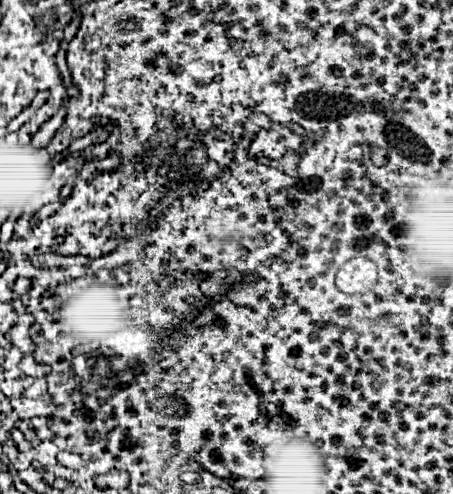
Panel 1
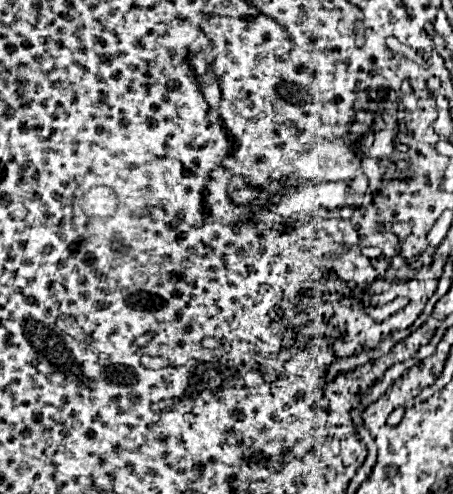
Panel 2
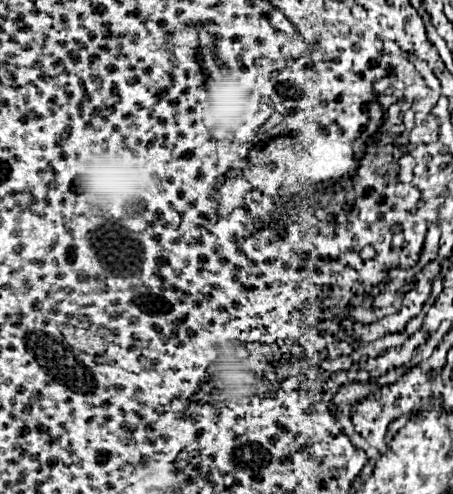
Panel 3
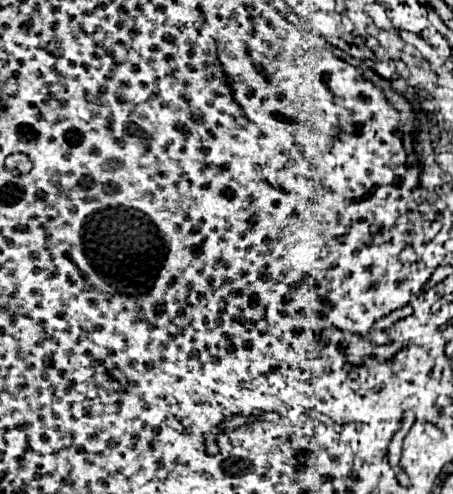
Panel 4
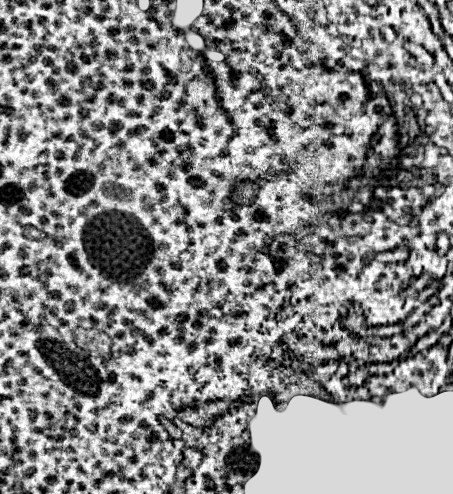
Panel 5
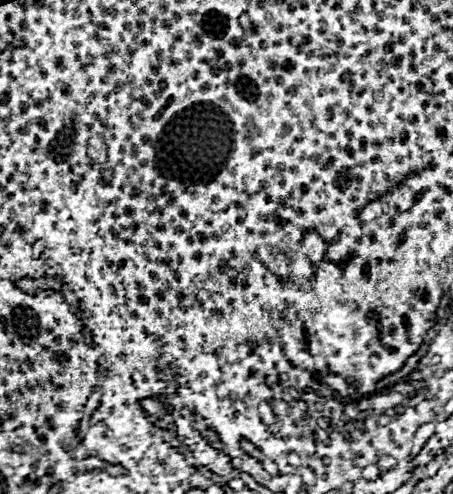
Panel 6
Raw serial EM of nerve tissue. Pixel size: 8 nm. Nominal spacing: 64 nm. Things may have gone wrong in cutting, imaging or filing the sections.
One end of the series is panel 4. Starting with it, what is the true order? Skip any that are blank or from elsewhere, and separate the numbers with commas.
4, 6, 5, 3, 2, 1

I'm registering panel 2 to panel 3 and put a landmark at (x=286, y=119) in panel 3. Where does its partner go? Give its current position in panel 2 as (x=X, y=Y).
(x=287, y=121)

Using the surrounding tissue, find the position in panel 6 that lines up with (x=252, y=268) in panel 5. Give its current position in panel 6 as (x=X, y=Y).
(x=214, y=278)

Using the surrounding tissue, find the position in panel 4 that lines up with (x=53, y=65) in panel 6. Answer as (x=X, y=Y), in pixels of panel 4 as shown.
(x=1, y=354)

